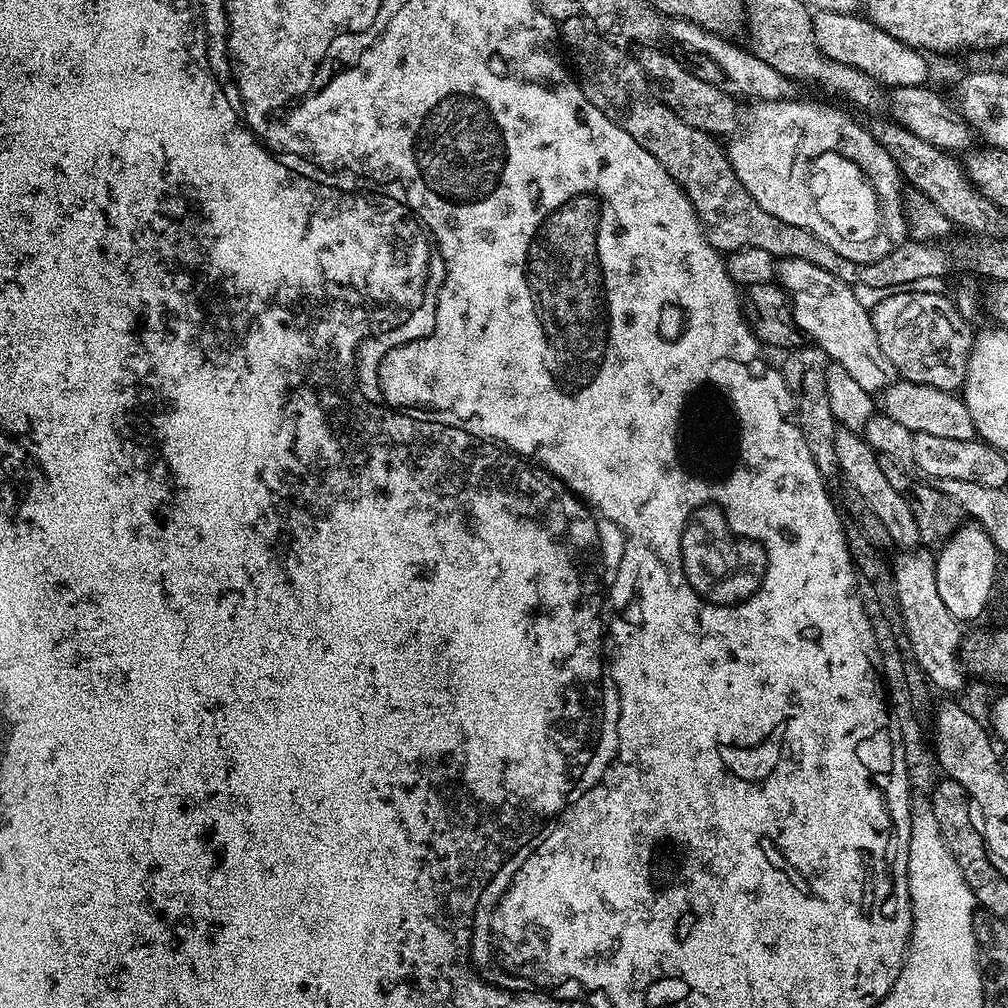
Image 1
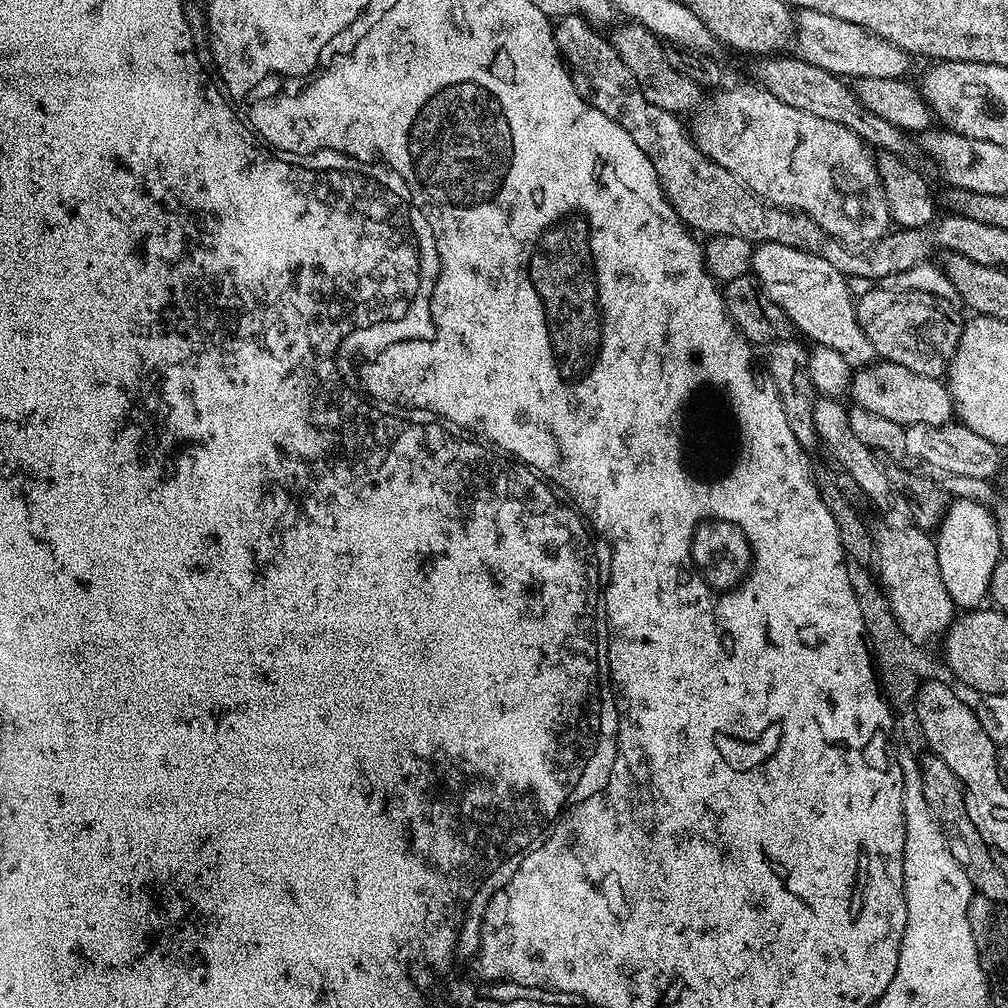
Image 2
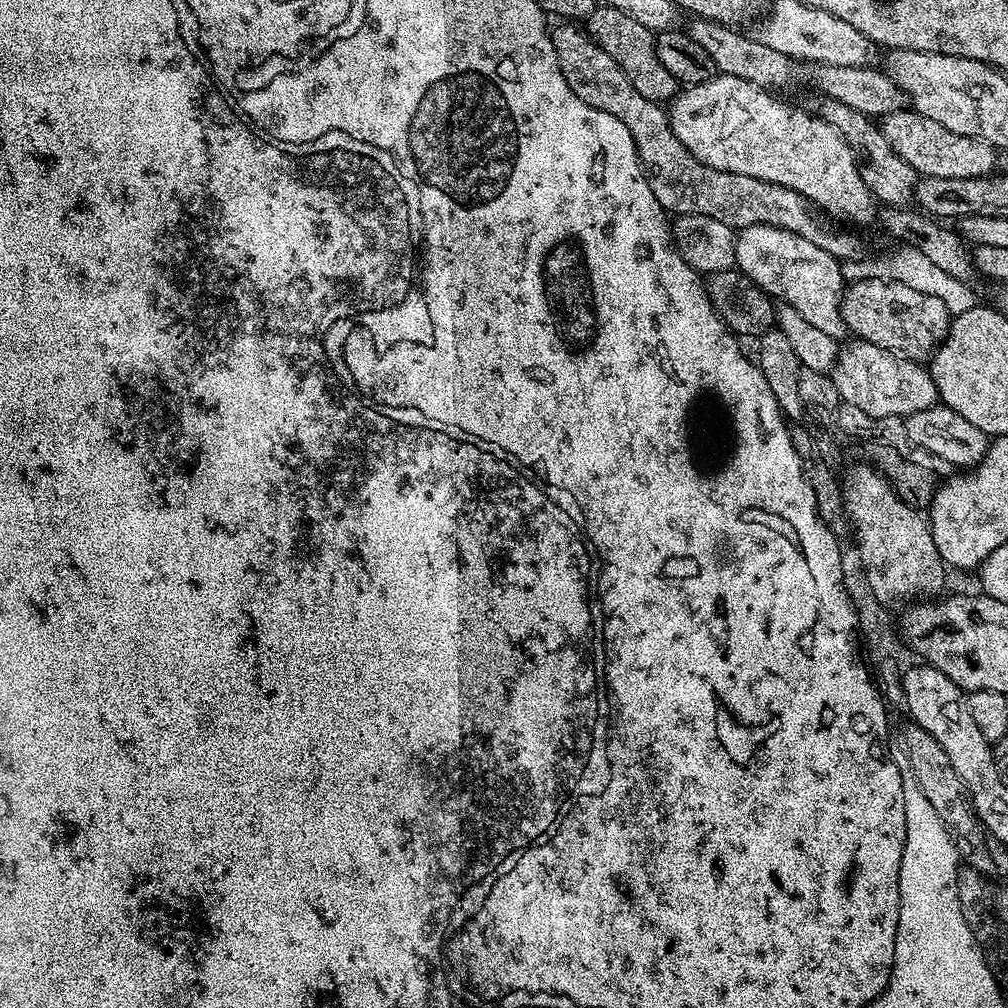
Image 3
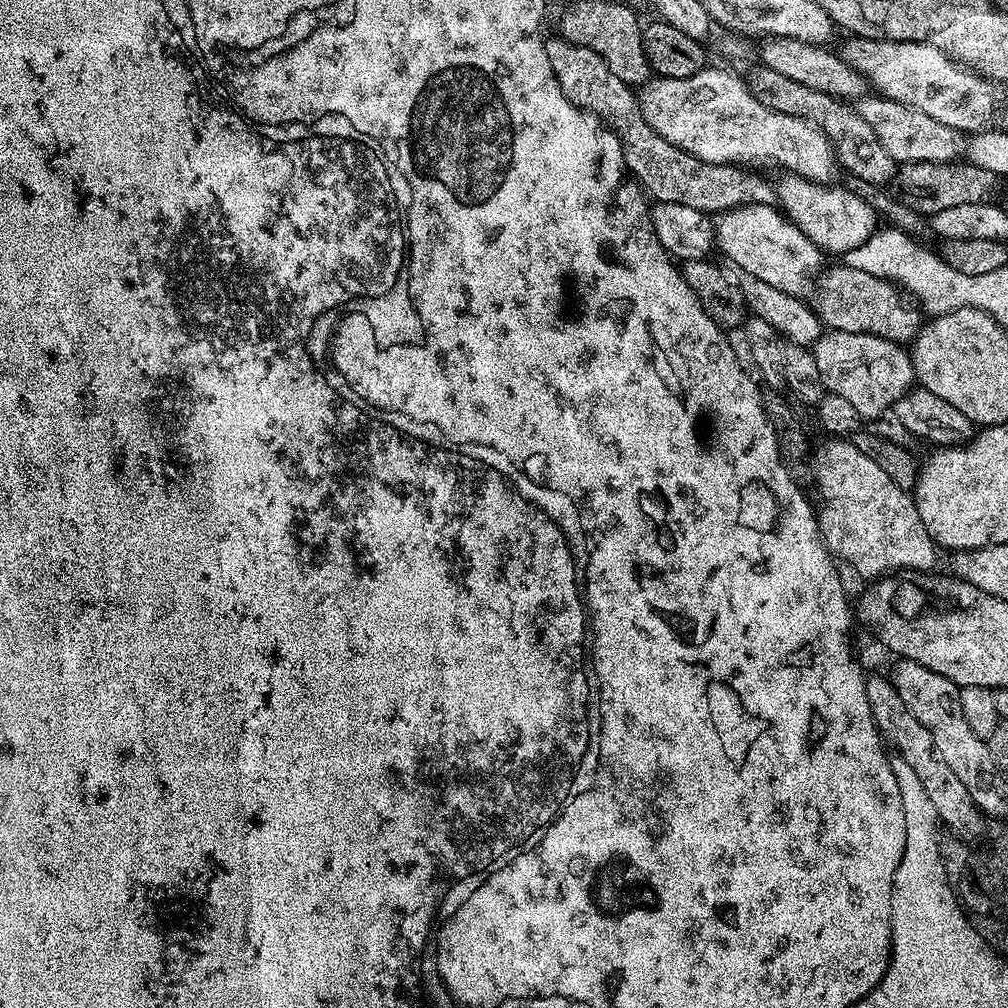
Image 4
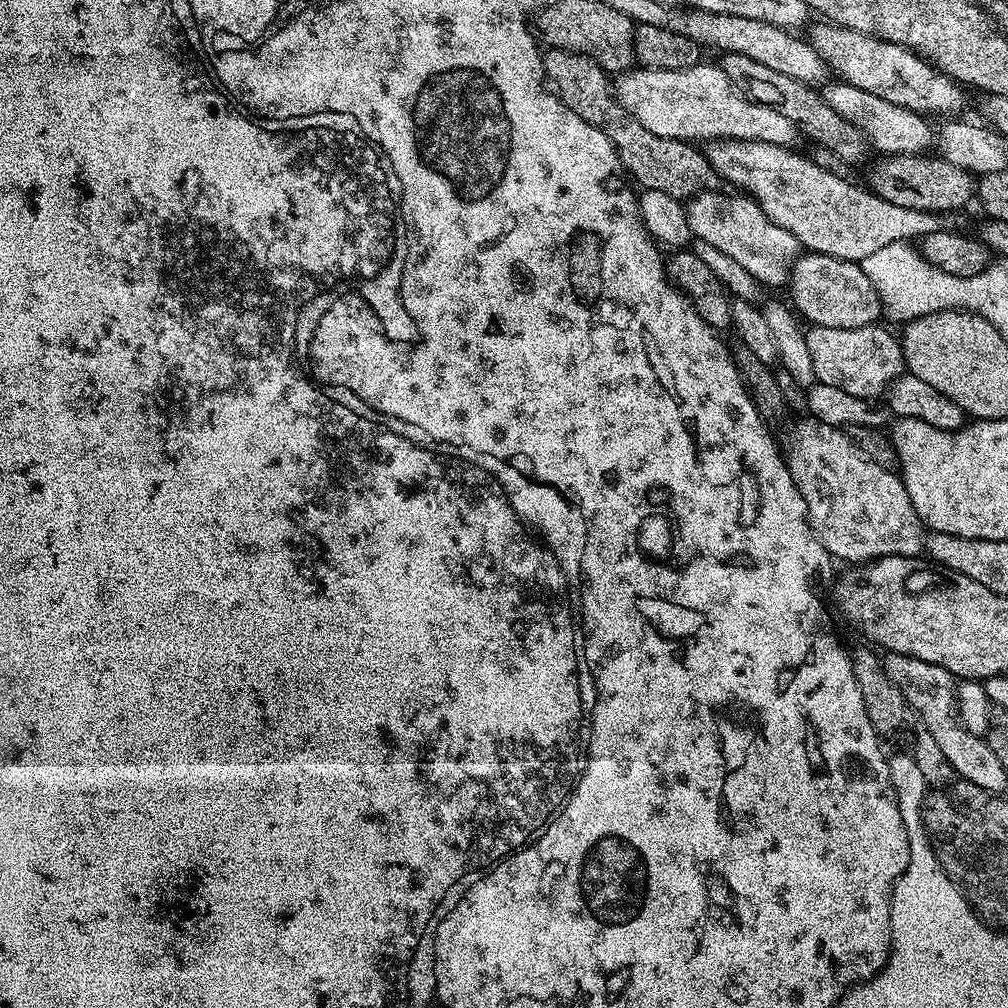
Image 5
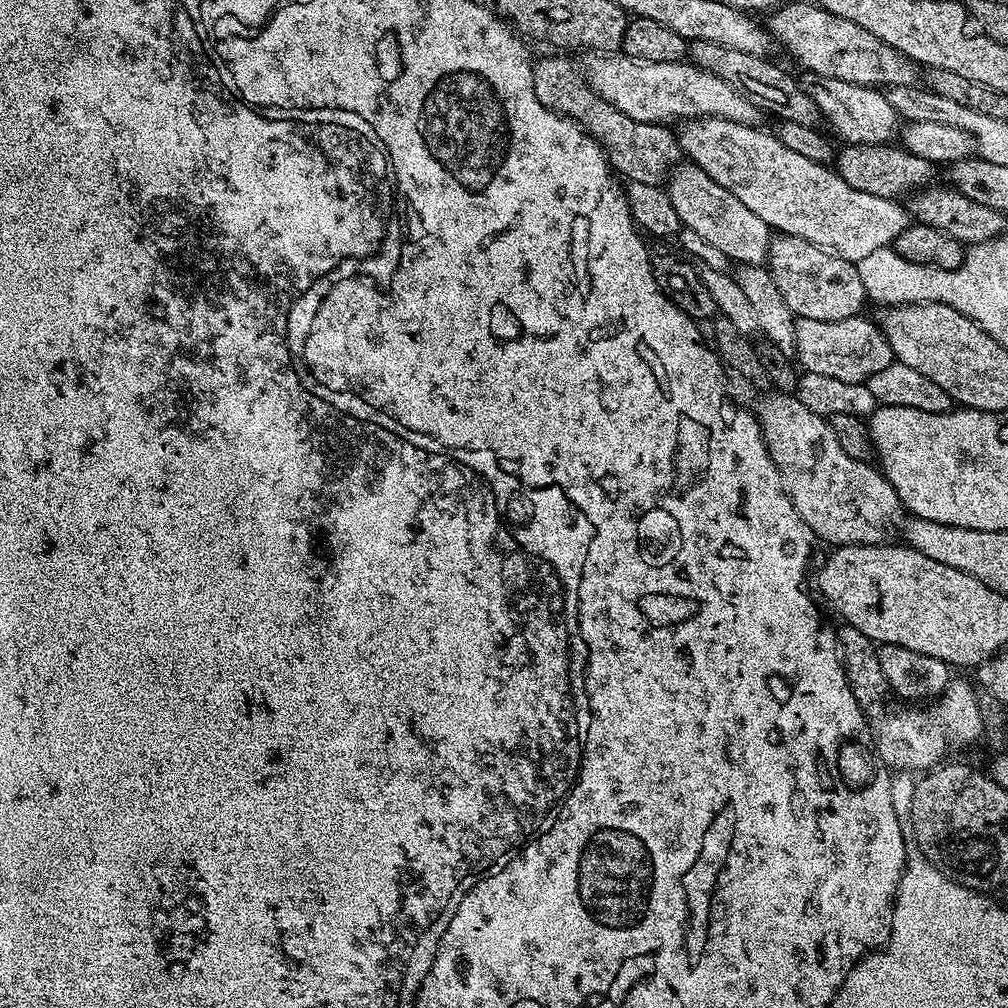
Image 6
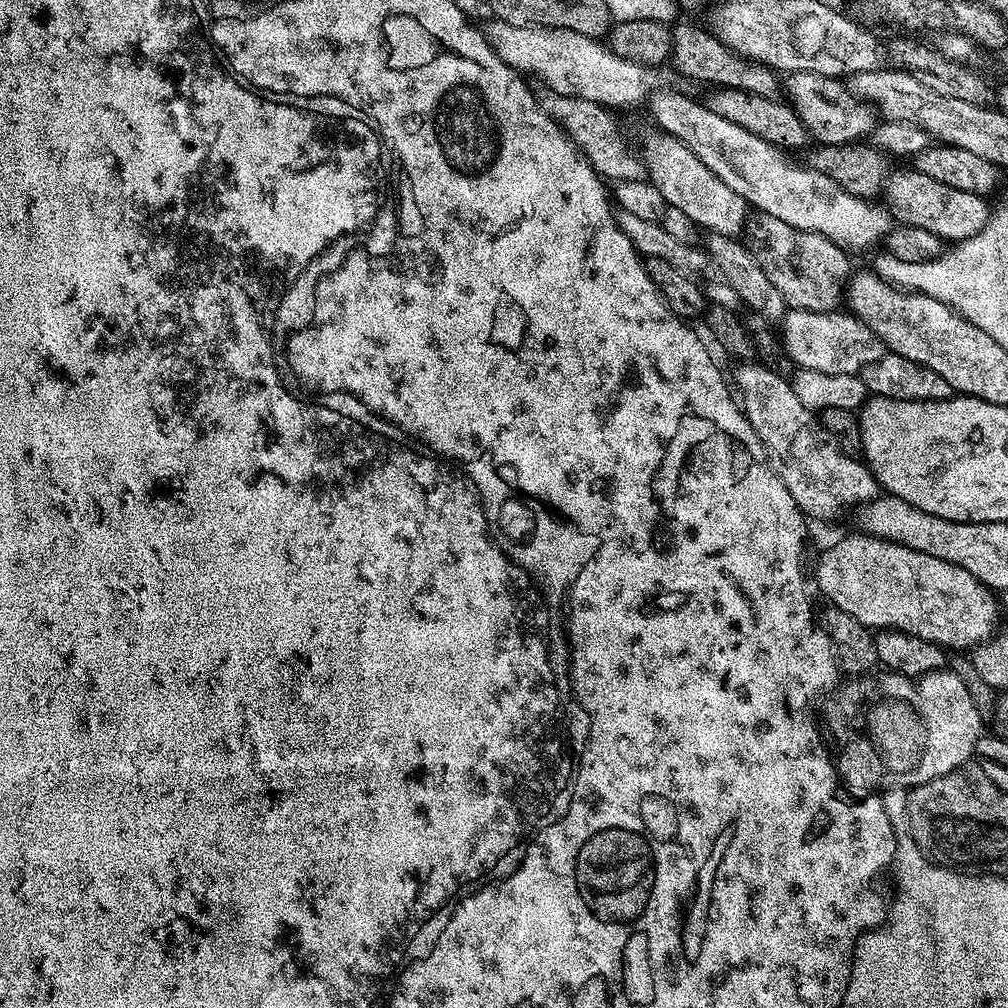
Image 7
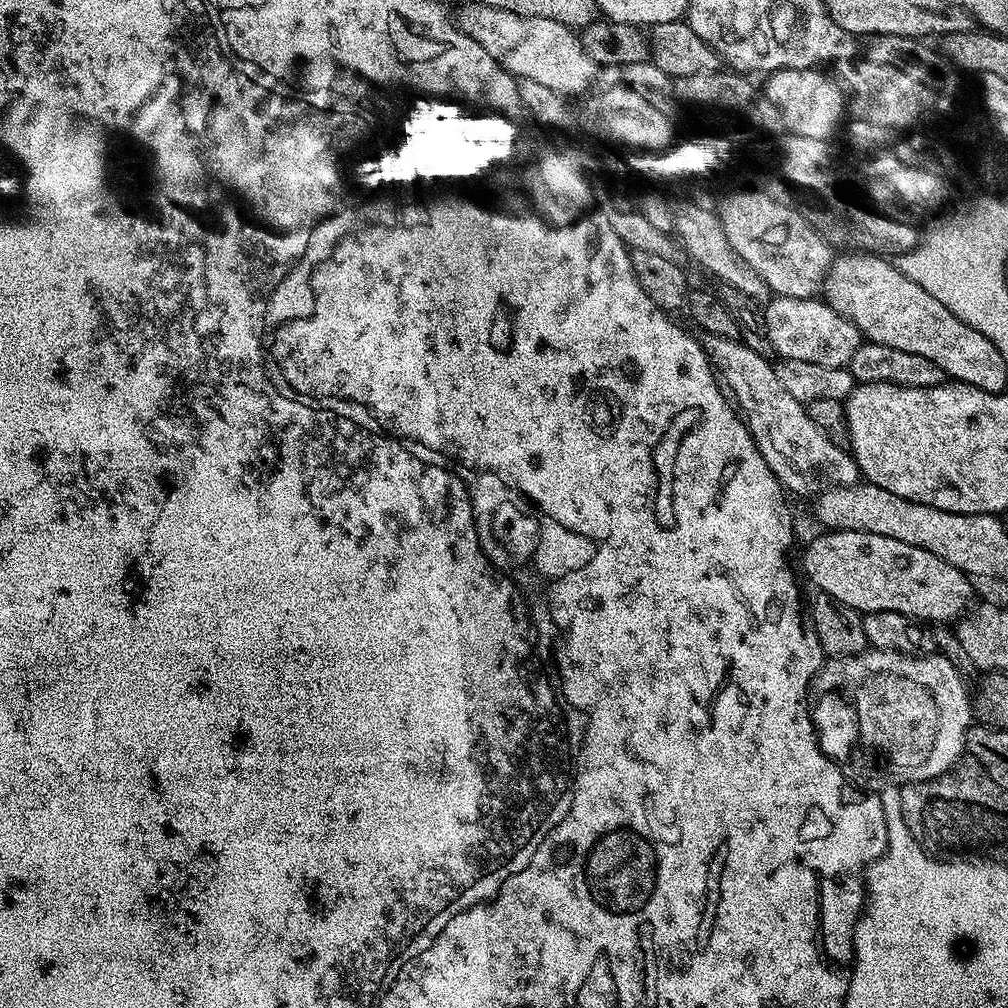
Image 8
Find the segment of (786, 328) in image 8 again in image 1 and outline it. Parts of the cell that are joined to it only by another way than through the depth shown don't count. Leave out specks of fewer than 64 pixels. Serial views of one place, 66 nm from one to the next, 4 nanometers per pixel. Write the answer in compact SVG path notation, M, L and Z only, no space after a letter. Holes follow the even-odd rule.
M900 378L878 396L878 408L881 413L894 422L906 426L913 434L935 434L938 438L958 438L959 440L977 439L974 420L966 410L963 399L953 392L943 392L934 386L926 386L918 382Z

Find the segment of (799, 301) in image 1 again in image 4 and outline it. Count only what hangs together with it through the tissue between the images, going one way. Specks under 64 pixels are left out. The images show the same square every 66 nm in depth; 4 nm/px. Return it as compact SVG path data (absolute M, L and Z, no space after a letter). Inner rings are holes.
M770 204L748 205L719 213L714 223L719 251L724 251L735 267L785 294L808 298L815 293L818 277L825 267L825 253L783 211Z

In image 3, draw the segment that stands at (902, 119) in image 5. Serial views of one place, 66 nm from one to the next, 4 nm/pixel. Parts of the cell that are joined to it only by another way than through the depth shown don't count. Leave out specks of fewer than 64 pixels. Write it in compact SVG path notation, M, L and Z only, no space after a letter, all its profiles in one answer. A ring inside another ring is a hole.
M895 112L883 117L879 126L886 142L890 142L892 149L903 160L910 162L918 174L936 178L978 178L993 175L997 171L998 152L991 144L966 134L954 134L954 130L946 130L946 126L934 122L934 118L926 118L921 112Z

